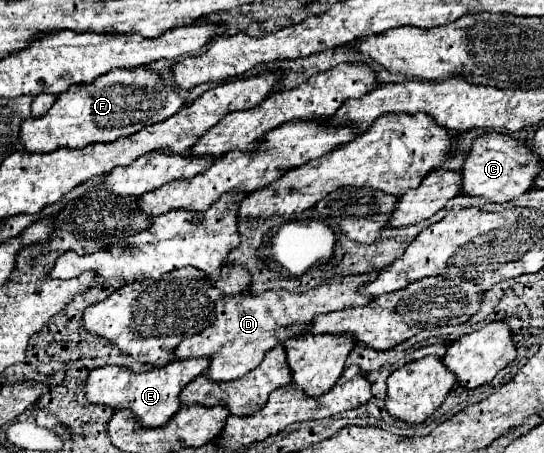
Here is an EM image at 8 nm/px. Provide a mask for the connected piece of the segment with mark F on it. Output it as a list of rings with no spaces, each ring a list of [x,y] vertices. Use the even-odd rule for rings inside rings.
[[[136,67],[136,69],[114,69],[104,73],[102,77],[94,79],[92,83],[76,83],[62,95],[58,95],[56,103],[50,111],[40,119],[26,119],[22,123],[22,143],[28,153],[52,153],[58,147],[86,147],[90,143],[112,143],[118,137],[130,137],[138,133],[142,127],[154,125],[176,113],[180,107],[186,105],[182,91],[176,85],[166,85],[166,81],[156,75],[150,67]]]

